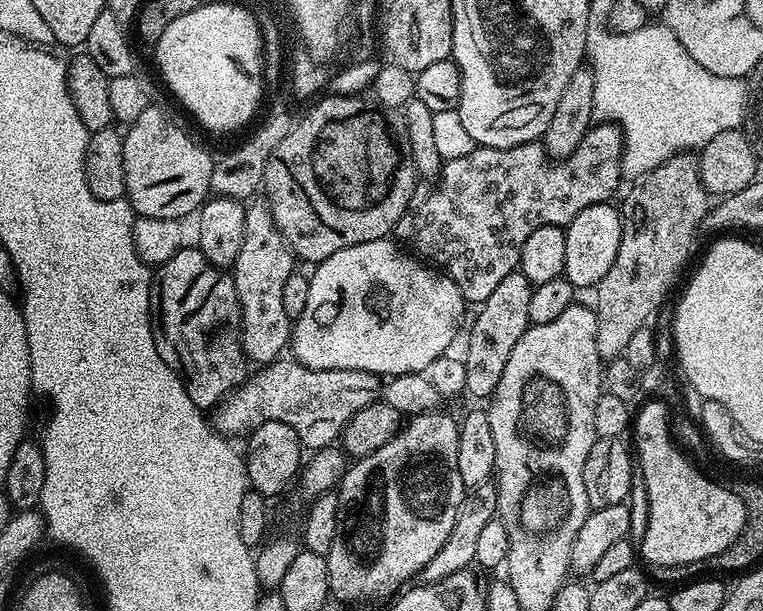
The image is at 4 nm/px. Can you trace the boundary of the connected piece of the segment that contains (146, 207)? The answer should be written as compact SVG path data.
M159 106L147 108L123 133L122 162L126 166L124 196L137 217L183 221L209 199L214 156L191 140Z

